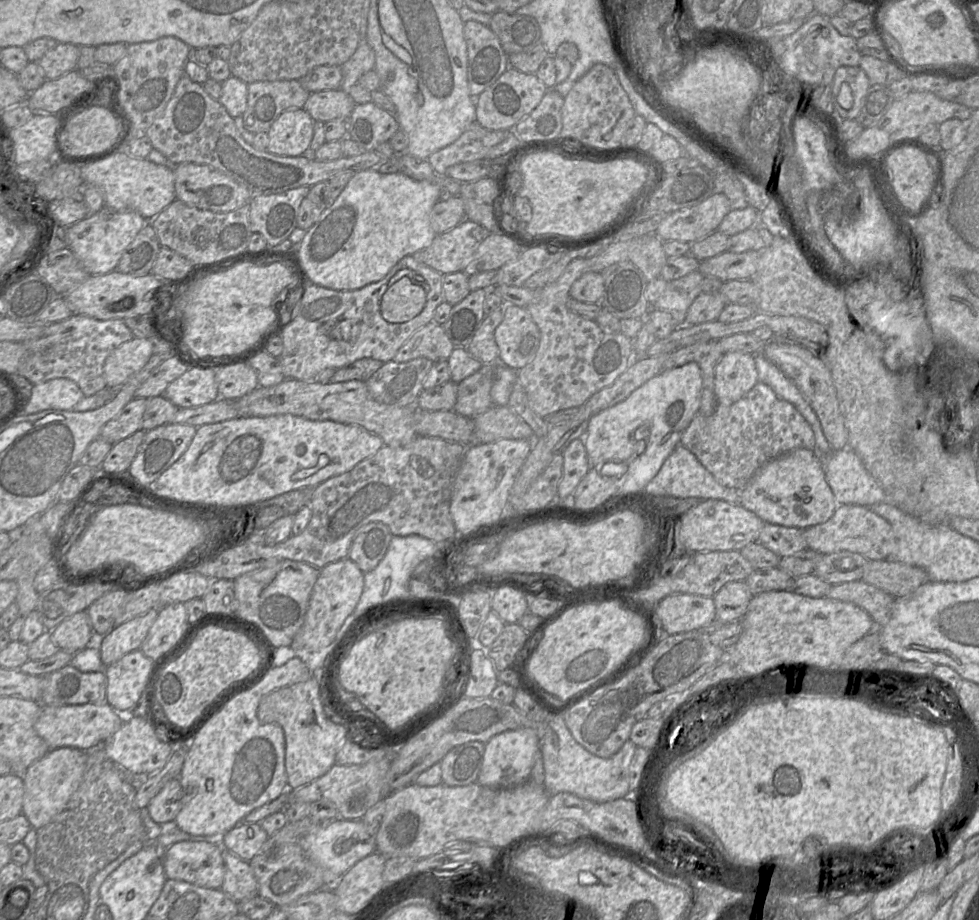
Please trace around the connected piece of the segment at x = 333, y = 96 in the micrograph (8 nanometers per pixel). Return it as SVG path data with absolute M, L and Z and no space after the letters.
M341 88L311 93L302 107L314 121L327 122L350 116L355 104Z

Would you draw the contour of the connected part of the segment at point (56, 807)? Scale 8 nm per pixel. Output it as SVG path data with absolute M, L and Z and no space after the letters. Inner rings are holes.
M73 747L50 749L23 773L24 798L22 813L38 829L59 814L79 787L86 770L87 752Z

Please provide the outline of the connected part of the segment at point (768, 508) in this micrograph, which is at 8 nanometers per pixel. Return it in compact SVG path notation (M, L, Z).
M805 448L794 449L767 461L739 494L741 506L755 513L764 523L800 529L825 523L838 507L820 457Z

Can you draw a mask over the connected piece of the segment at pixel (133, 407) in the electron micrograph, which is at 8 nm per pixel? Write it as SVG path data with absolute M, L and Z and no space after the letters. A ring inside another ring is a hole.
M133 398L115 418L102 427L99 437L110 444L115 444L141 430L146 407L147 399Z

